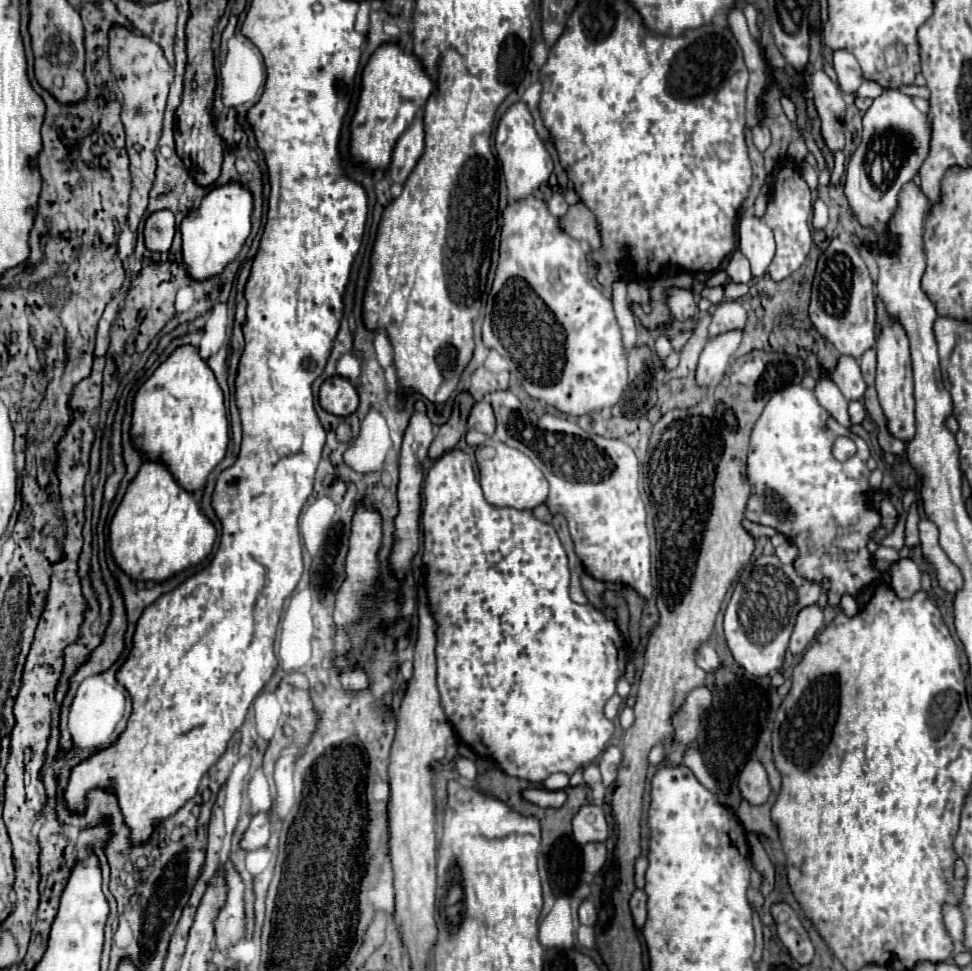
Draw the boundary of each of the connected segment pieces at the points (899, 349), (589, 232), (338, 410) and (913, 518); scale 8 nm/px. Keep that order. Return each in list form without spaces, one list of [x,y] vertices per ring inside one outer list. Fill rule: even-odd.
[[[892,319],[884,321],[882,335],[876,341],[878,351],[878,371],[876,371],[876,391],[888,421],[888,431],[896,439],[908,443],[914,439],[916,423],[914,423],[914,381],[912,381],[912,363],[910,363],[910,349],[904,329],[894,323]]]
[[[574,203],[568,207],[566,215],[560,217],[560,227],[570,237],[588,243],[592,249],[600,247],[600,233],[596,229],[594,215],[584,207],[584,203]]]
[[[334,375],[326,379],[318,393],[320,407],[332,415],[348,417],[358,407],[358,393],[350,381],[346,381],[340,375]]]
[[[916,505],[910,507],[908,511],[908,517],[906,517],[906,545],[908,547],[916,547],[920,541],[918,541],[918,511],[916,511]]]

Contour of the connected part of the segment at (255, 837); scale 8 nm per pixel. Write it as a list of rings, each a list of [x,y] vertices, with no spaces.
[[[258,813],[252,817],[248,829],[244,831],[240,839],[240,849],[244,851],[256,851],[268,843],[270,837],[270,823],[268,823],[268,813]]]

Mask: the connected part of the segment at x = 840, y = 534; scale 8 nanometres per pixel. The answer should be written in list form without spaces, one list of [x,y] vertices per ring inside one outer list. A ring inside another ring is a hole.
[[[790,385],[774,393],[774,397],[766,403],[752,431],[748,467],[746,467],[746,479],[752,487],[752,495],[748,499],[744,517],[750,519],[752,523],[774,527],[778,533],[782,533],[790,543],[798,547],[798,557],[794,559],[796,573],[816,583],[828,579],[830,607],[836,607],[844,593],[856,597],[864,587],[880,579],[880,571],[872,567],[870,551],[866,547],[868,541],[872,539],[872,533],[882,525],[882,515],[870,503],[870,485],[868,485],[870,471],[866,467],[868,457],[870,449],[866,442],[832,419],[828,411],[820,407],[814,393],[810,389],[804,389],[802,385]],[[840,436],[850,437],[858,447],[856,455],[842,463],[832,457],[832,443]]]

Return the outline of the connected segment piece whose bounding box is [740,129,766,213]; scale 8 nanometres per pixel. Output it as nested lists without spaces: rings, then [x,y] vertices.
[[[746,129],[746,145],[748,145],[748,155],[750,155],[750,161],[752,161],[752,171],[754,171],[754,183],[752,183],[752,189],[750,189],[750,195],[748,199],[744,201],[742,205],[742,213],[746,213],[748,209],[752,209],[752,203],[756,199],[756,195],[760,193],[764,181],[766,181],[766,169],[764,169],[764,159],[762,159],[762,153],[754,147],[752,143],[752,133],[750,129]]]

